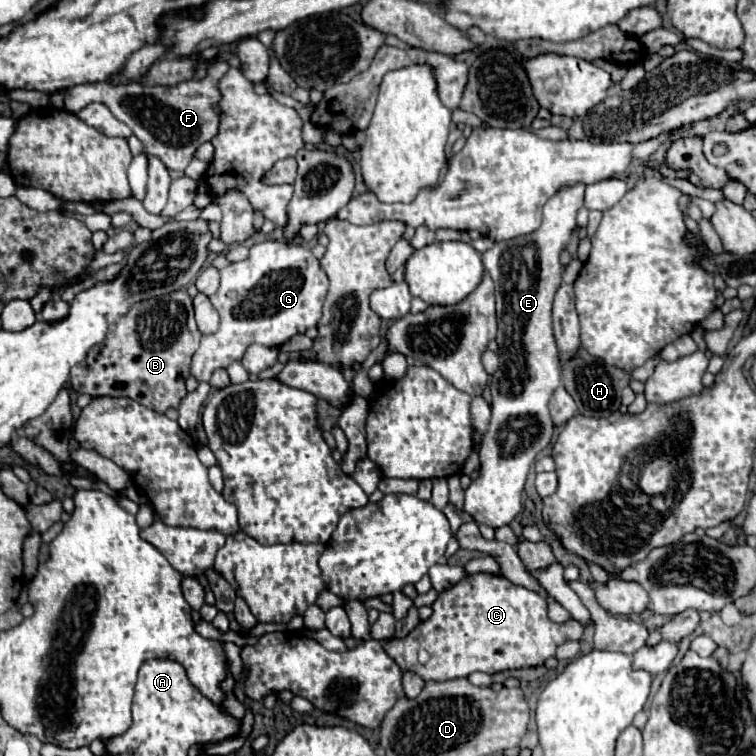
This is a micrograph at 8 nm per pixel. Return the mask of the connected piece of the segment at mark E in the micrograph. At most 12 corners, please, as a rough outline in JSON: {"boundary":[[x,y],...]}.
{"boundary":[[583,183],[483,253],[501,365],[463,509],[509,525],[553,437],[551,307]]}

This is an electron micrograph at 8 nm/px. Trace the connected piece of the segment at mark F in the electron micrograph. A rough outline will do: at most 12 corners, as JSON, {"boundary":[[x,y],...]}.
{"boundary":[[217,81],[175,87],[83,83],[67,111],[89,103],[141,139],[145,153],[183,171],[217,135]]}

